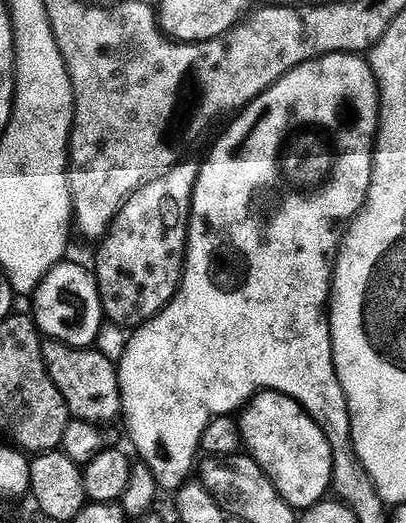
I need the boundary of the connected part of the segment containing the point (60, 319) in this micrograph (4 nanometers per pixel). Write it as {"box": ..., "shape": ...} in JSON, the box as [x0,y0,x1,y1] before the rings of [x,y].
{"box":[33,259,105,349],"shape":[[[64,259],[52,267],[33,294],[35,300],[35,326],[44,338],[60,341],[78,349],[90,349],[96,344],[105,324],[103,300],[99,294],[99,282],[92,270],[83,265],[74,265]]]}

